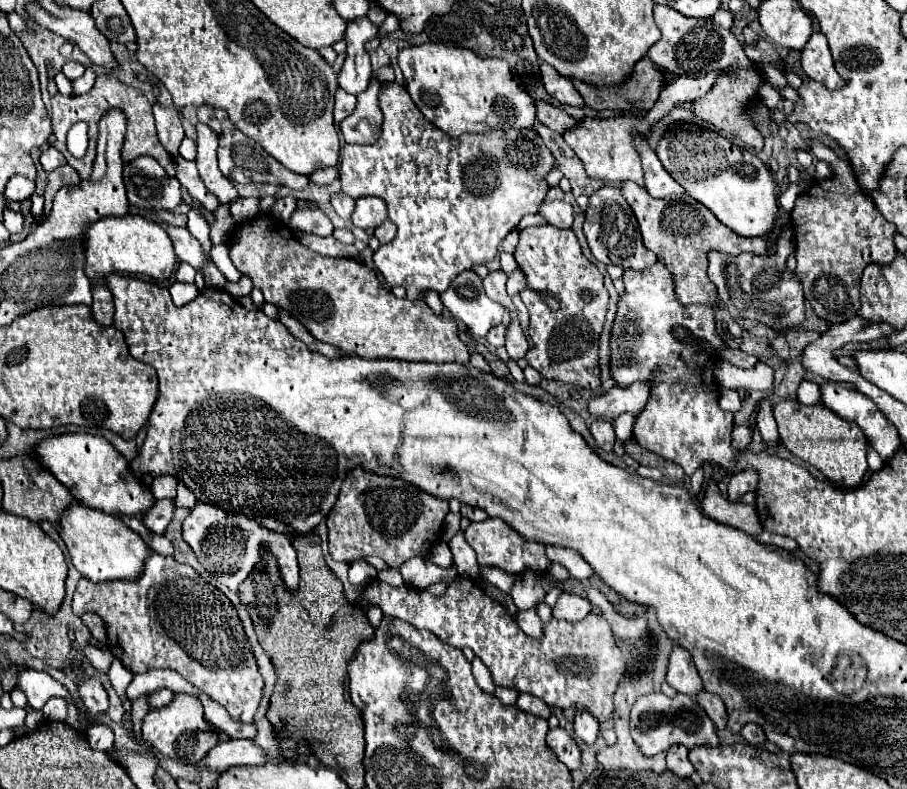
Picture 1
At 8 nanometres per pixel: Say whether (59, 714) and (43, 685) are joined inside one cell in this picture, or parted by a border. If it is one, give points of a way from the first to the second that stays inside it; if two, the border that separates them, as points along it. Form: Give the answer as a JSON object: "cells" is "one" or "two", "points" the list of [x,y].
{"cells":"two","points":[[43,711],[44,704],[50,698],[54,698],[54,696],[64,698],[67,702]]}

